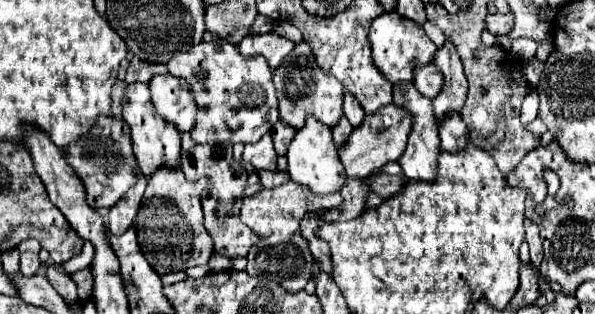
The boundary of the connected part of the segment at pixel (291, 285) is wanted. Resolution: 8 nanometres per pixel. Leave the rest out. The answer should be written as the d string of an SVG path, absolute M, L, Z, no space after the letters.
M289 180L283 186L261 190L253 198L243 198L241 206L241 222L249 226L261 242L253 248L255 254L247 256L247 274L255 278L265 278L277 282L287 292L299 292L307 286L311 278L311 266L313 256L309 252L309 246L305 238L301 238L299 222L309 212L309 208L317 206L315 194L309 194L305 186L297 186L293 180Z

